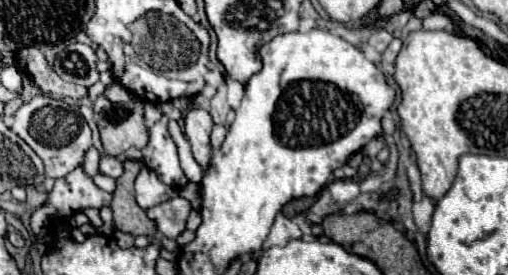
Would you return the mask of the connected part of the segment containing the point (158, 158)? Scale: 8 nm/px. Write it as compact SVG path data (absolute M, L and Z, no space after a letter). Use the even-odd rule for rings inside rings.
M160 120L150 128L150 142L142 150L142 156L144 156L144 164L150 170L154 170L164 184L168 184L176 190L180 190L188 184L188 178L184 176L184 172L180 168L178 148L176 148L174 140L170 138L166 120Z

